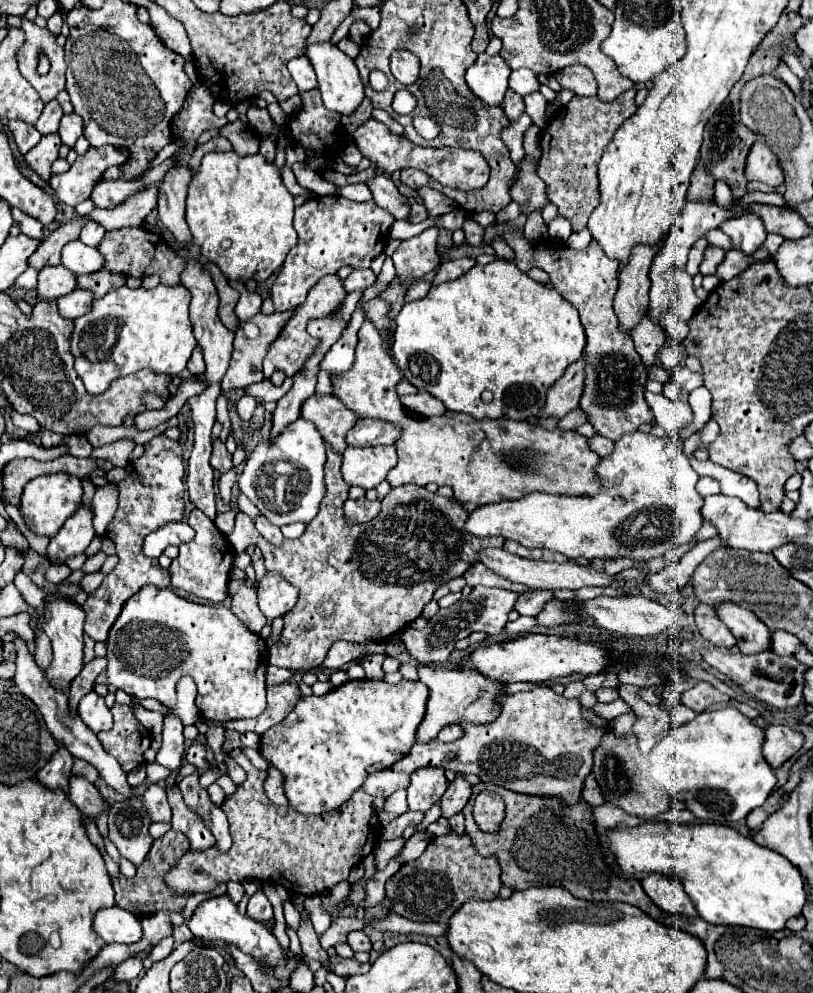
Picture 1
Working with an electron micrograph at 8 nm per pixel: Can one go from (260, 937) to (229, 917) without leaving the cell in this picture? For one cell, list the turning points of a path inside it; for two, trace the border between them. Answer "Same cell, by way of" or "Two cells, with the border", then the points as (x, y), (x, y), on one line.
Same cell, by way of (259, 932)

